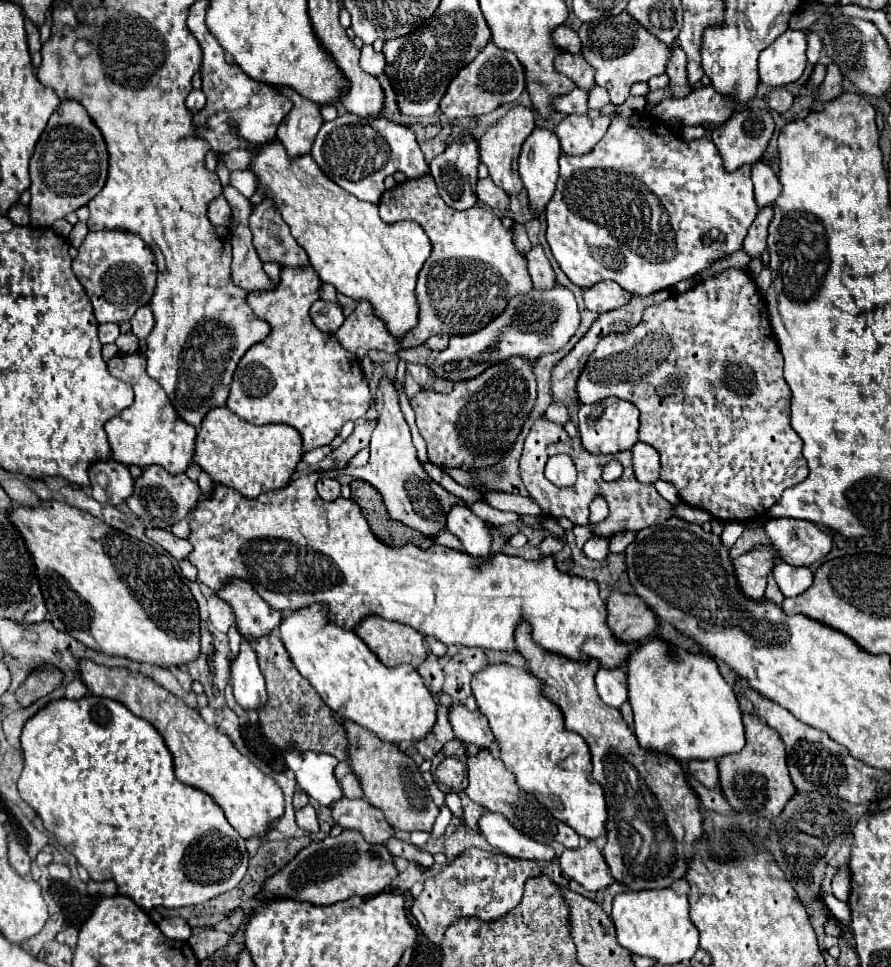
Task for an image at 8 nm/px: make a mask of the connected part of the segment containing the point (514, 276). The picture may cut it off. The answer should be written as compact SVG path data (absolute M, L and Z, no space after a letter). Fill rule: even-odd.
M432 175L408 179L394 189L388 189L380 203L380 217L386 223L400 219L412 219L422 225L432 243L432 253L418 275L416 295L420 303L418 327L414 327L404 339L394 339L388 329L382 327L380 319L374 319L372 307L364 301L356 305L354 313L346 317L344 325L336 333L342 347L352 351L360 359L370 349L382 349L398 353L402 349L416 347L436 333L468 335L486 327L506 307L512 295L528 291L528 269L526 257L520 255L512 241L512 231L504 229L500 217L486 207L472 207L456 211L448 207L438 195Z

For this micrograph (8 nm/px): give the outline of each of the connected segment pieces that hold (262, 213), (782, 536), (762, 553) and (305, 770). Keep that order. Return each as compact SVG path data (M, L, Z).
M270 199L254 205L248 223L254 235L254 247L262 261L274 261L288 267L308 265L304 249L294 241L286 221Z
M776 517L764 523L764 533L776 549L776 557L794 567L808 567L820 561L832 549L832 537L826 529L792 517Z
M756 547L754 551L748 551L734 559L738 585L748 599L752 601L764 599L766 575L772 571L772 567L774 567L772 547Z
M282 751L286 765L294 771L298 787L324 807L332 807L344 797L334 775L336 757L314 751Z

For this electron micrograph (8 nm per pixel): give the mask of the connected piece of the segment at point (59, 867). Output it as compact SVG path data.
M50 863L48 865L48 873L50 873L50 877L60 879L60 881L68 881L70 879L70 869L66 865L62 865L62 863Z

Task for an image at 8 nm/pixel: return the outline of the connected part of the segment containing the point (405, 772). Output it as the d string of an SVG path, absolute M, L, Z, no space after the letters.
M346 721L346 731L350 739L350 767L356 771L362 787L364 787L364 799L384 811L386 819L392 823L394 829L400 831L432 831L434 821L438 817L438 805L430 799L426 791L426 781L422 779L420 769L416 763L404 755L394 743L386 743L378 739L372 731Z

